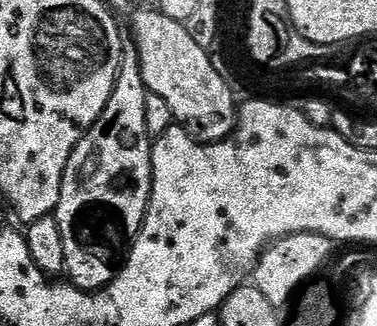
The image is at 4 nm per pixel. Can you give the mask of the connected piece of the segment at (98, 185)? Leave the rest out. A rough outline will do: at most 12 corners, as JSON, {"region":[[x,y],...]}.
{"region":[[136,44],[52,215],[78,290],[112,284],[154,183]]}

